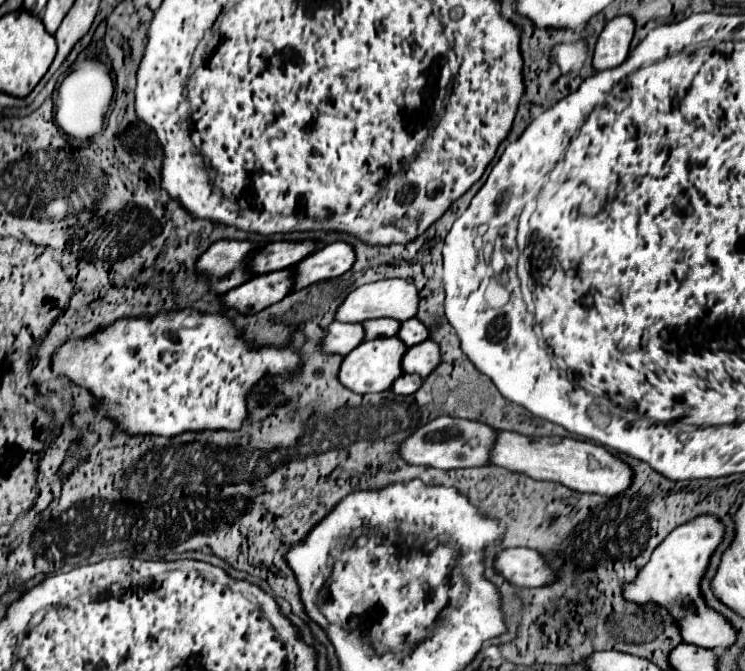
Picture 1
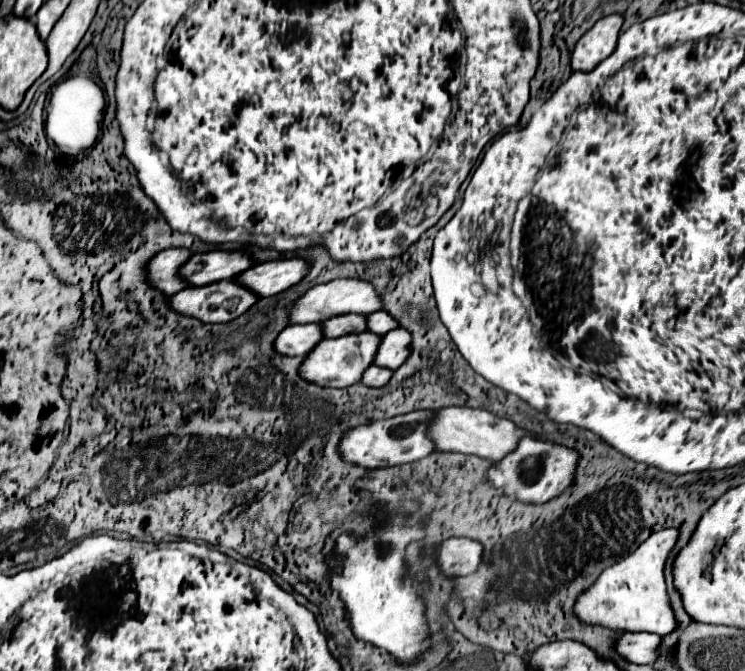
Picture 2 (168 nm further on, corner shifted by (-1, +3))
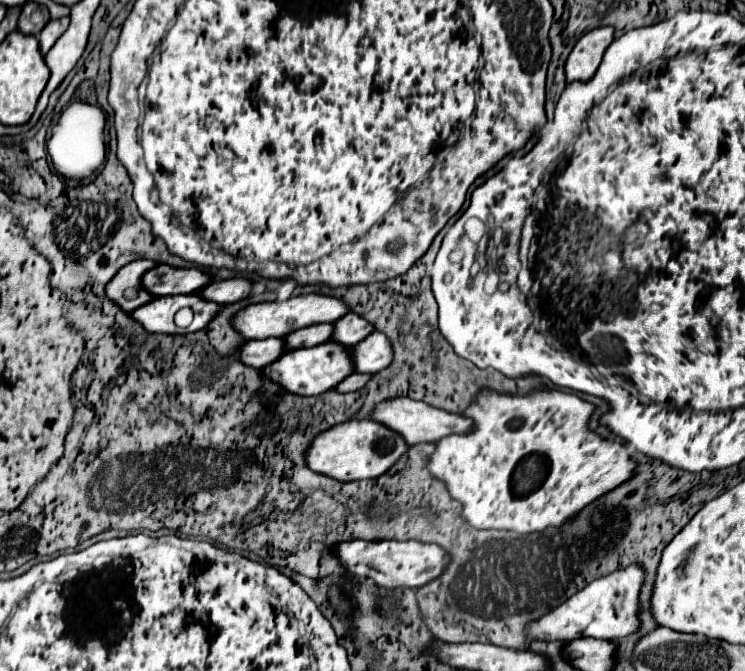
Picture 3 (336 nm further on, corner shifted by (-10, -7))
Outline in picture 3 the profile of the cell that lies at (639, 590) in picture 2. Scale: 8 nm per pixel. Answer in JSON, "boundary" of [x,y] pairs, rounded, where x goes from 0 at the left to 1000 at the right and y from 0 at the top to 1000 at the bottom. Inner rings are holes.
{"boundary":[[[839,845],[831,848],[809,863],[801,863],[799,869],[791,869],[788,875],[777,878],[769,890],[764,890],[750,905],[742,905],[729,917],[729,923],[707,931],[707,946],[713,952],[726,955],[766,955],[777,949],[799,949],[799,952],[834,952],[844,943],[852,943],[858,934],[855,923],[855,890],[858,890],[858,872],[863,866],[863,848],[860,845]]]}

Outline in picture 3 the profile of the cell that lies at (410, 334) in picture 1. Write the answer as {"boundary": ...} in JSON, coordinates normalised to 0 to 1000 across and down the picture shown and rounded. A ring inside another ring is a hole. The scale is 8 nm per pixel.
{"boundary":[[[466,466],[460,475],[452,475],[447,481],[447,499],[444,508],[458,511],[460,517],[471,517],[471,511],[482,511],[501,493],[498,481],[485,475],[479,466]]]}

